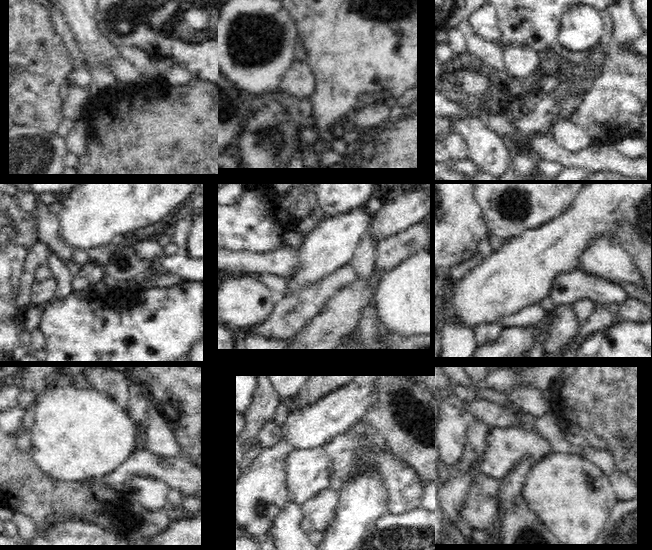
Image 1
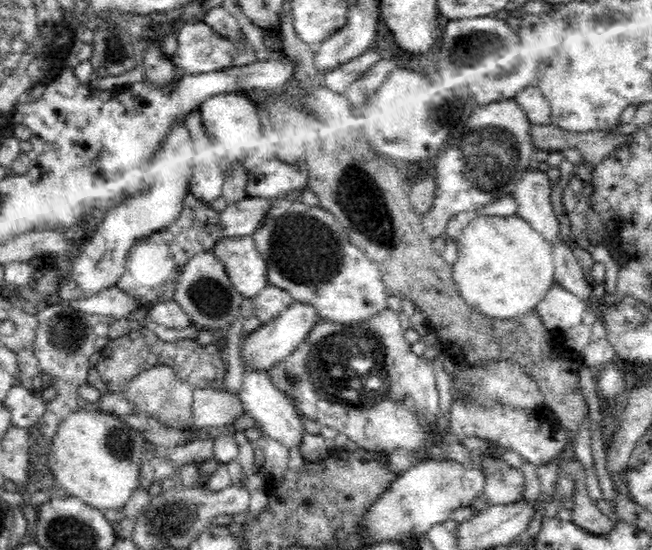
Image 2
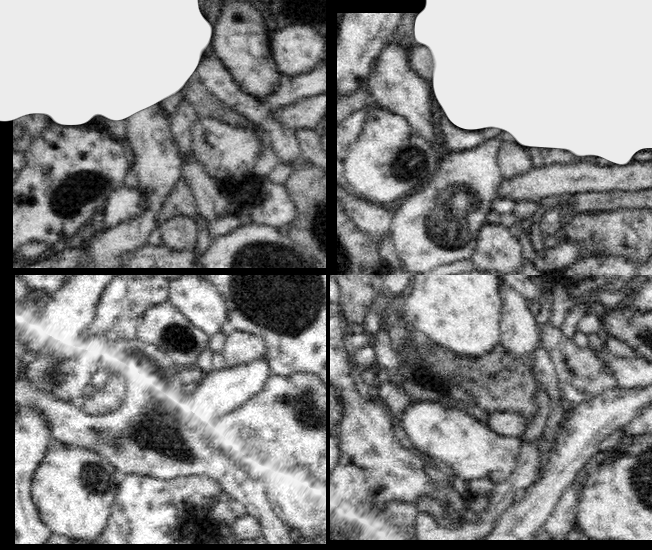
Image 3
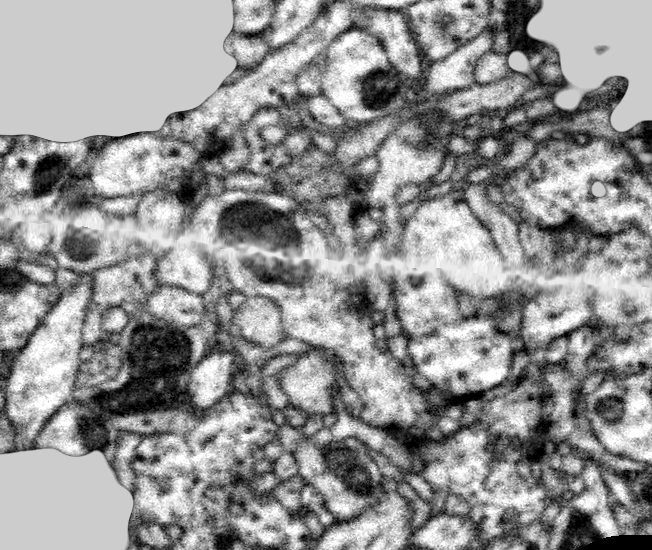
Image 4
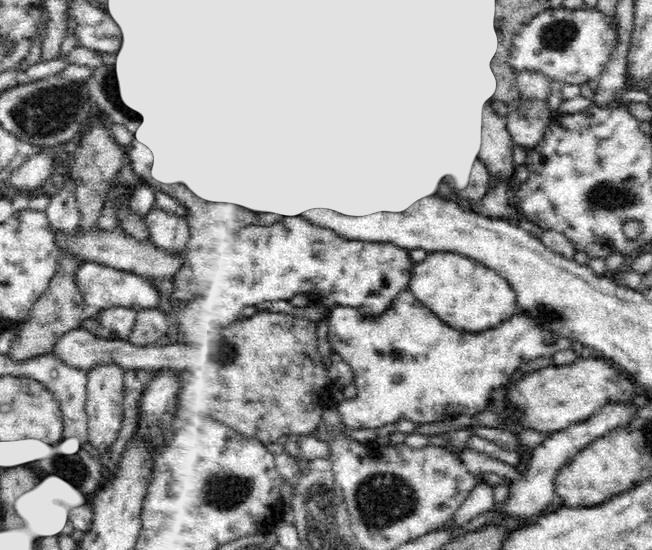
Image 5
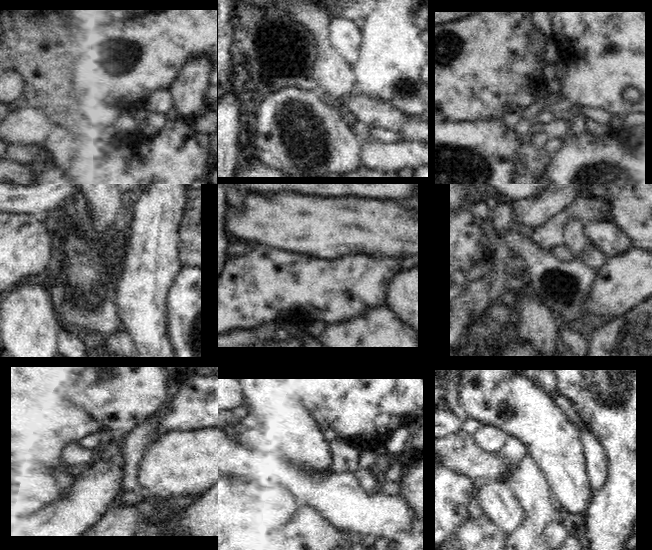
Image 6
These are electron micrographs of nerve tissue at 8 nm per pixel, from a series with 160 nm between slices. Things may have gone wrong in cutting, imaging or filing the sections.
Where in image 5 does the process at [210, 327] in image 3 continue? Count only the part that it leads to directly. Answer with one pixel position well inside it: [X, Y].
[102, 287]

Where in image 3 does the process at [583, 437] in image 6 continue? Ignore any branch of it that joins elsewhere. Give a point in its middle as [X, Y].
[180, 234]

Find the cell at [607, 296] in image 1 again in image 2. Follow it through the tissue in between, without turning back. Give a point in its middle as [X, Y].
[505, 485]

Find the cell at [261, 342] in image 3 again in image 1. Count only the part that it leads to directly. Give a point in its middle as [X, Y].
[321, 511]

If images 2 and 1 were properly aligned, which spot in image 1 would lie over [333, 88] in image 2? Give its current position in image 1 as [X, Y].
[352, 263]

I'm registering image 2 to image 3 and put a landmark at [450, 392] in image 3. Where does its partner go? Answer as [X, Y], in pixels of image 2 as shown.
[490, 360]

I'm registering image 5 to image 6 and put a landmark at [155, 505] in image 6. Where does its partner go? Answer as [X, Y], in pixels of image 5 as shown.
[559, 513]

